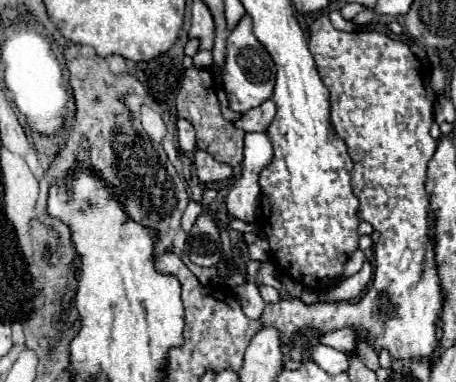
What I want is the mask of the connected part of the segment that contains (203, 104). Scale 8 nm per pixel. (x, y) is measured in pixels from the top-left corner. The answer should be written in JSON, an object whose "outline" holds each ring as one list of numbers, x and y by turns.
{"outline":[[188,68,180,86,180,92,176,96,176,108,178,116,186,118,194,130,196,130,196,148,206,150,210,156,214,156,218,162,228,164,232,168,240,166,242,162,242,146,244,146,244,130,238,130,232,122,224,120,220,112,220,104,214,92,214,76,206,68]]}

